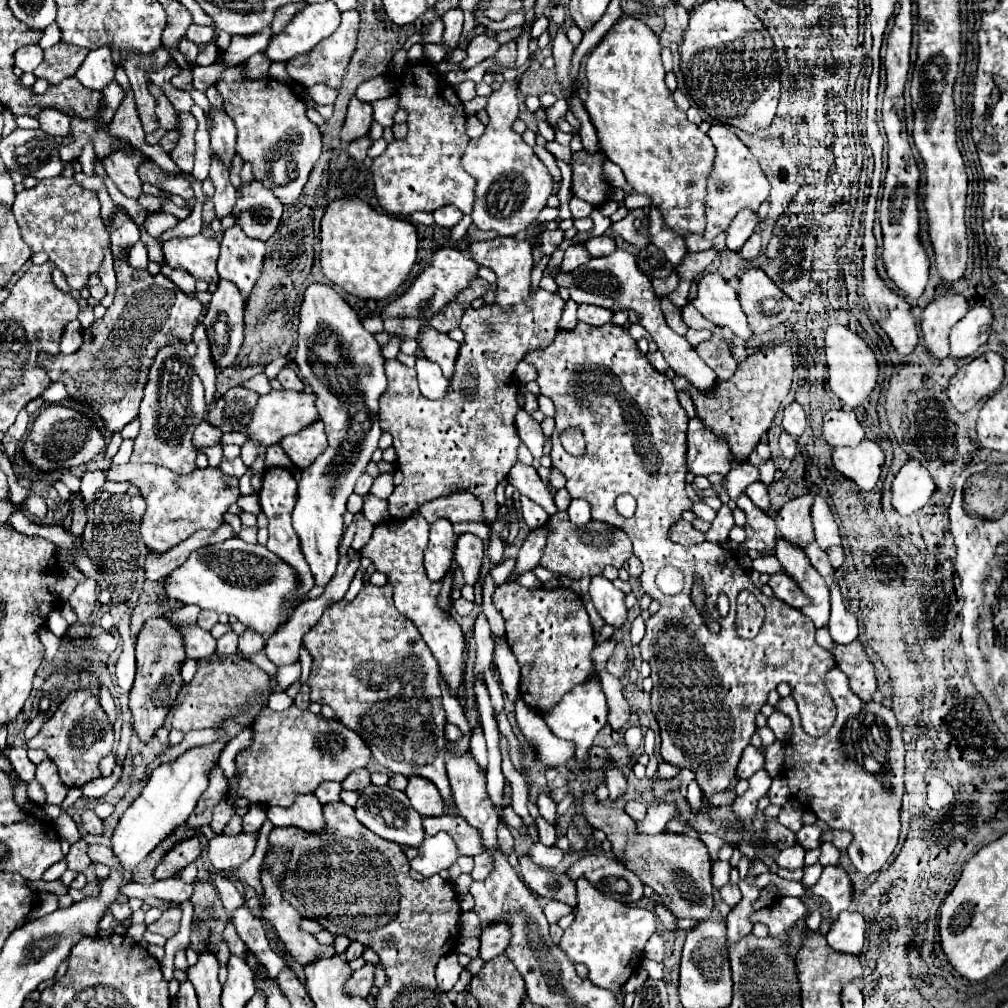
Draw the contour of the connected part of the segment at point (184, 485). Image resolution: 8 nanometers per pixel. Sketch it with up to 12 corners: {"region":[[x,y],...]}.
{"region":[[112,464],[106,482],[132,480],[150,510],[146,546],[170,550],[218,528],[240,496],[216,468],[178,476],[154,464]]}

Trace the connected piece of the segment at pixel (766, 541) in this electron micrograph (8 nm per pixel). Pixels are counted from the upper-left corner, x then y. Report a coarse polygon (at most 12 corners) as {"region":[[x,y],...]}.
{"region":[[740,494],[738,508],[746,512],[748,550],[774,550],[774,520],[746,494]]}

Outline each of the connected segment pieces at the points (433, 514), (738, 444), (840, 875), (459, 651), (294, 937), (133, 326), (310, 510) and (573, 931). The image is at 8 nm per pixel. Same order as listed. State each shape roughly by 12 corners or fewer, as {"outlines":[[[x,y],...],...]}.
{"outlines":[[[452,492],[418,508],[432,524],[484,522],[472,492]],[[792,350],[748,356],[702,394],[696,412],[748,460],[790,390]],[[840,864],[824,866],[810,890],[830,904],[826,934],[852,904],[850,876]],[[388,520],[360,550],[432,650],[452,696],[464,632],[424,572],[430,524]],[[284,848],[266,852],[260,870],[262,918],[302,966],[334,956],[300,928],[300,914],[280,892]],[[114,260],[104,318],[48,376],[108,430],[138,416],[168,332],[202,312],[166,276]],[[310,284],[296,364],[328,448],[302,470],[292,526],[318,586],[346,500],[382,436],[380,346]],[[576,882],[560,940],[622,1004],[656,916]]]}

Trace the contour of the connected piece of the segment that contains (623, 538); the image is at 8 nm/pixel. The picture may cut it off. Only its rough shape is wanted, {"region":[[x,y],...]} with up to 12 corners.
{"region":[[550,518],[542,566],[580,580],[622,568],[628,536],[596,520]]}

